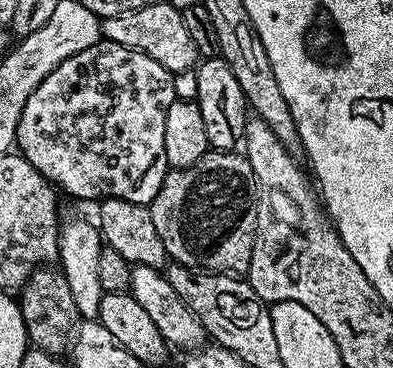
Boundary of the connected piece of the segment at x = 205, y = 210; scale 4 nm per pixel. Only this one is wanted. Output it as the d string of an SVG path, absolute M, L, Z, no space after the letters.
M210 150L195 162L195 166L166 172L163 186L159 186L159 194L155 194L148 208L155 230L159 230L159 238L163 238L165 255L172 263L200 268L203 272L248 273L251 254L255 250L257 179L255 170L251 170L251 162L240 151Z

